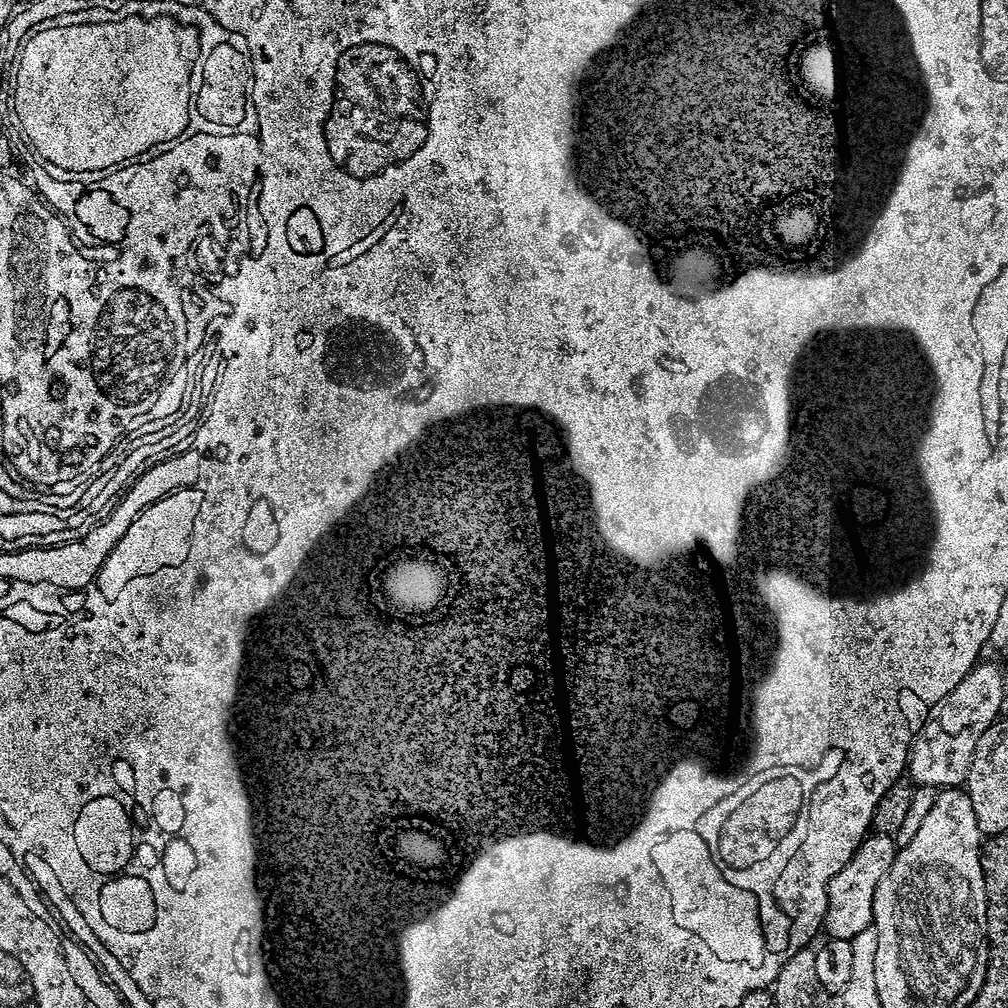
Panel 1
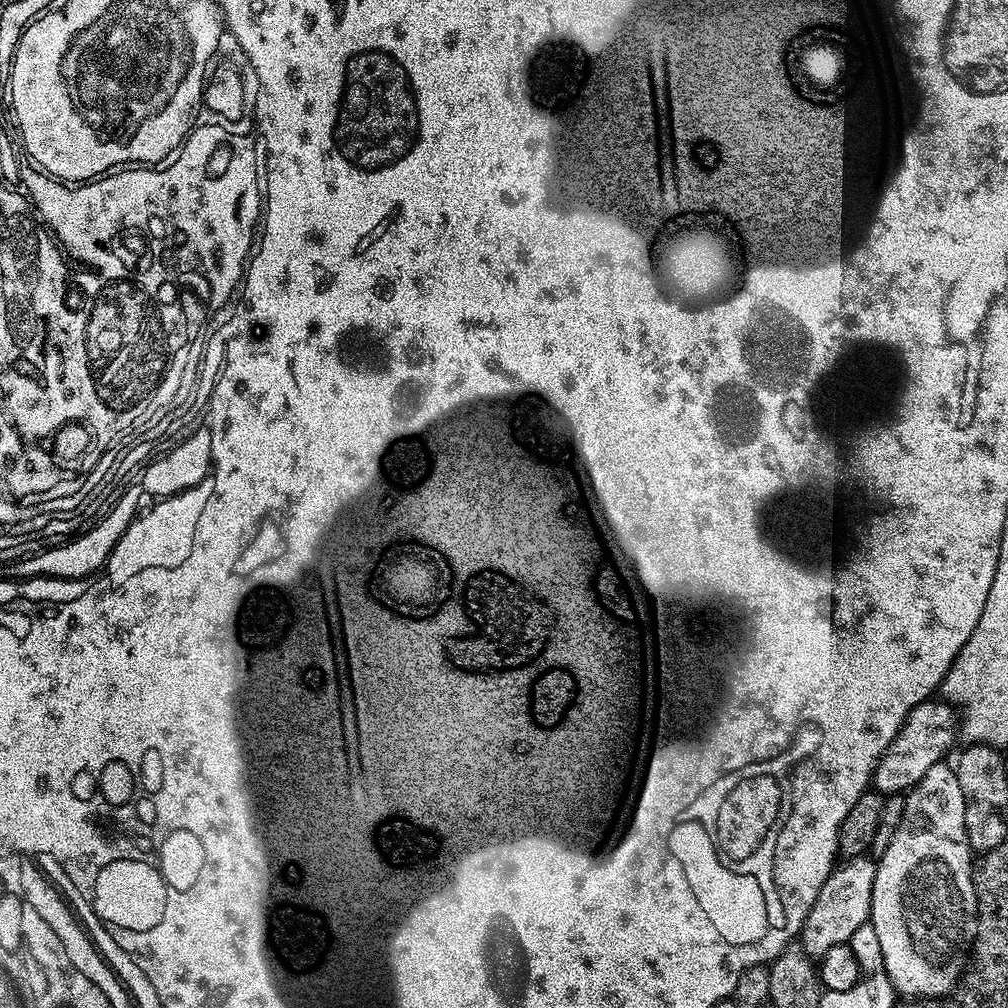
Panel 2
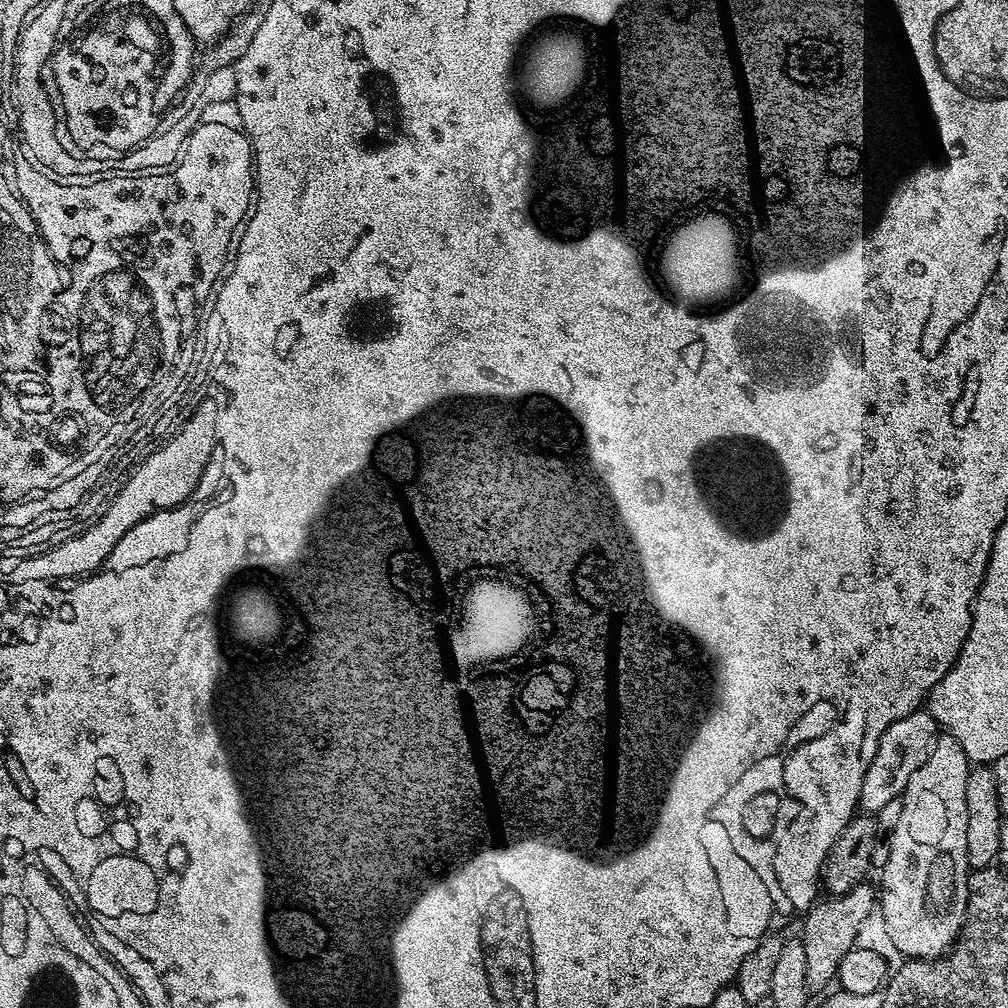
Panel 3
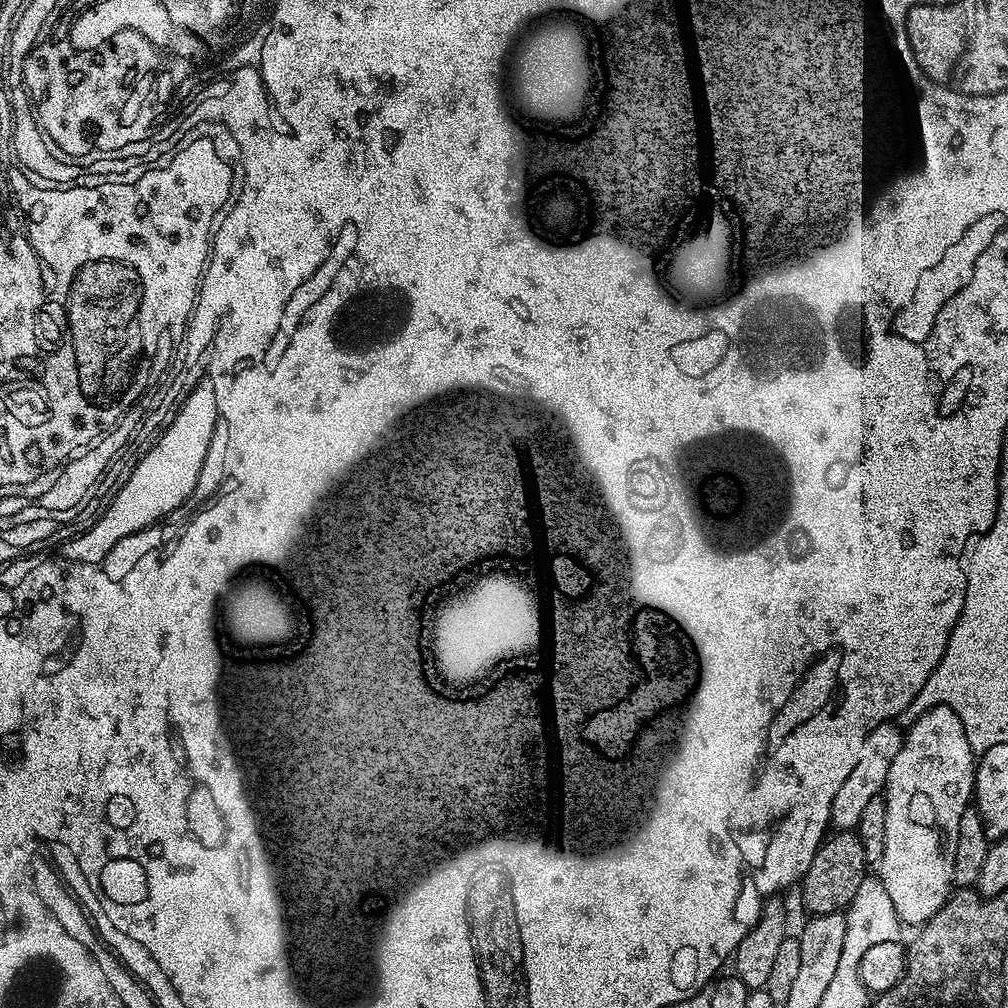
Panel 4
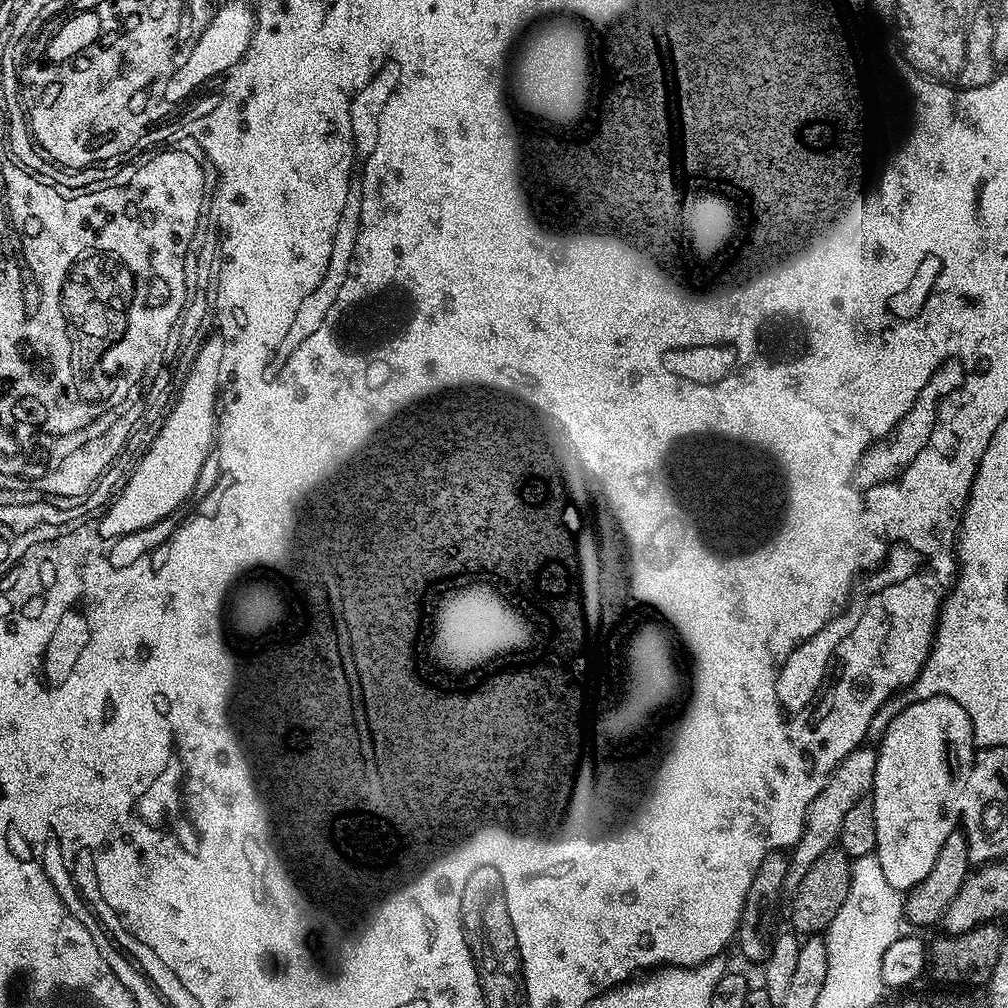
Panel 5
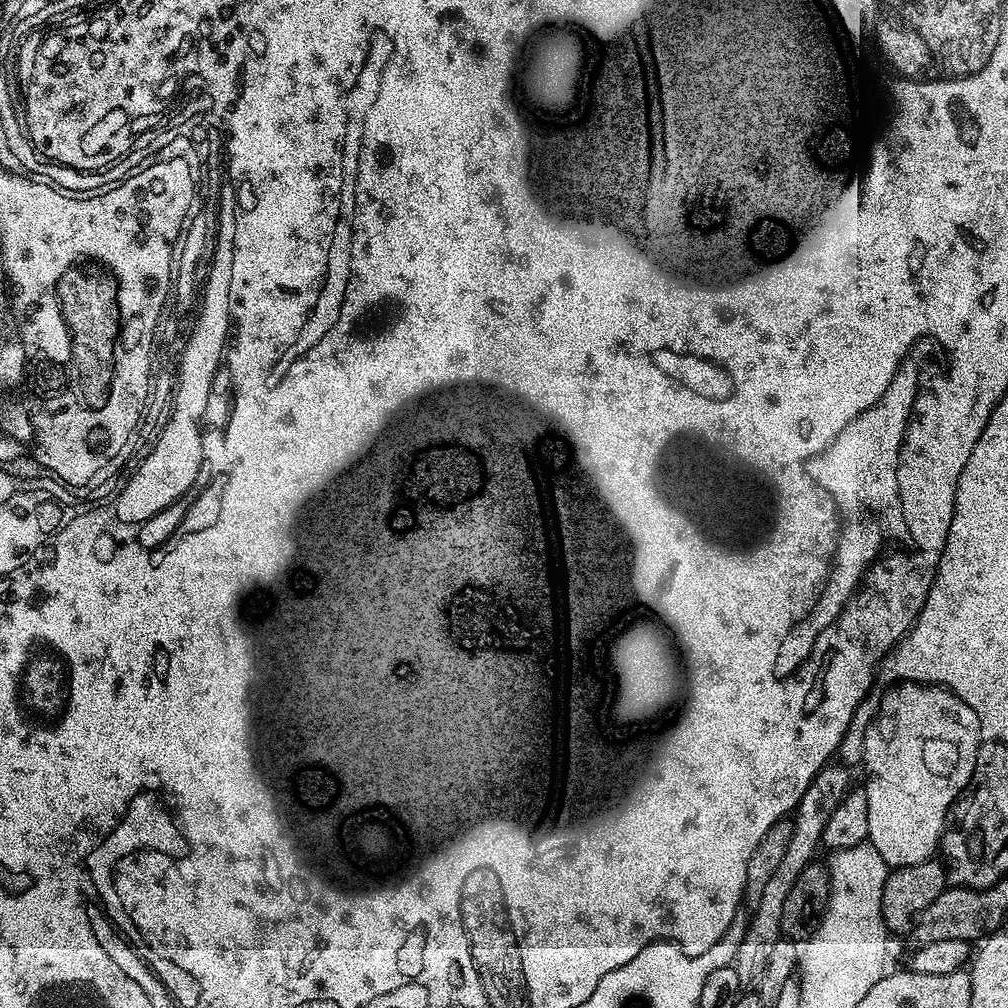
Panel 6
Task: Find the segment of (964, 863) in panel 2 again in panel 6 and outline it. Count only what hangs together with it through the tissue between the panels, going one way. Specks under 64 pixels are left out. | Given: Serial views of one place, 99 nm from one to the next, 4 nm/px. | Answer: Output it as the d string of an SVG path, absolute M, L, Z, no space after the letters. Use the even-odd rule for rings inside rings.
M901 682L885 692L888 693L884 697L879 697L876 715L872 717L864 735L862 769L868 775L868 781L862 784L862 791L866 794L866 806L870 806L867 843L882 854L882 862L886 862L889 869L895 870L925 864L937 855L946 821L954 805L961 799L960 791L971 785L982 737L978 714L974 714L974 710L970 710L962 698L947 688Z

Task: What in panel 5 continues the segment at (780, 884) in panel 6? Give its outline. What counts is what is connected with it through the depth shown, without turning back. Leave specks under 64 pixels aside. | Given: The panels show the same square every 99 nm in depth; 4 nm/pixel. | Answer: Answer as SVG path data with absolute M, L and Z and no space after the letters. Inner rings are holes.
M861 746L846 754L846 758L842 758L840 765L828 777L826 786L822 786L818 798L814 798L814 802L810 804L802 834L788 856L788 873L784 879L785 889L795 890L798 882L802 882L806 870L810 870L814 858L819 858L820 855L826 854L826 850L833 848L839 841L842 822L846 819L846 810L852 809L854 802L871 793L876 769L876 748L868 747Z

